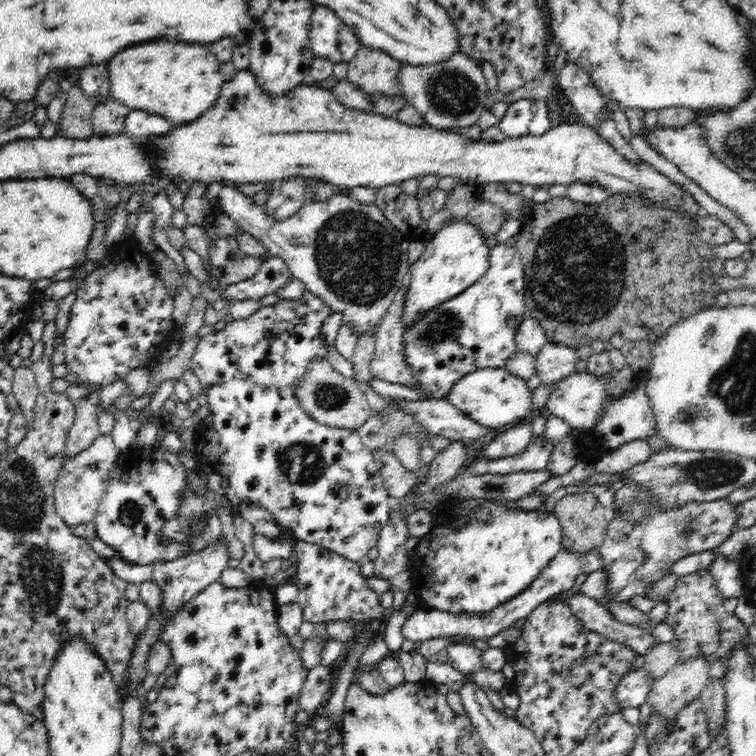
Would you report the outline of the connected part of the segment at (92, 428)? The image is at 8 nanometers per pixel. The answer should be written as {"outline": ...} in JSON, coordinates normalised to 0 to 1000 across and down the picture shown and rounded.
{"outline":[[[93,508],[86,521],[101,538],[98,562],[86,582],[86,603],[101,603],[114,595],[132,577],[130,563],[130,516],[116,516],[114,508]]]}

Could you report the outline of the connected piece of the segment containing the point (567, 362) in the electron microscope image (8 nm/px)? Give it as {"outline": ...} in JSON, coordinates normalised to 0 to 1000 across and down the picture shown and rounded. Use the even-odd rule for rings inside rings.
{"outline":[[[724,452],[708,474],[708,493],[720,509],[735,508],[758,493],[763,493],[765,466],[755,459]]]}

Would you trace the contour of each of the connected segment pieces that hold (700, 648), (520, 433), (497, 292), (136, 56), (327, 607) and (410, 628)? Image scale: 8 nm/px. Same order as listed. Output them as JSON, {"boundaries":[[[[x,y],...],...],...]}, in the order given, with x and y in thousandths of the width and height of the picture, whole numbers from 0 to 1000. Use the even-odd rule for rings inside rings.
{"boundaries":[[[[935,753],[909,759],[897,765],[892,780],[882,791],[884,807],[877,817],[877,824],[892,835],[888,852],[896,854],[898,876],[907,870],[930,868],[939,877],[955,869],[976,851],[988,851],[991,840],[984,824],[966,813],[958,804],[959,788],[948,779],[942,761]]],[[[683,561],[667,573],[657,575],[648,587],[640,590],[634,603],[646,608],[659,608],[690,601],[706,579],[704,573],[704,561]]],[[[659,321],[647,331],[647,353],[640,365],[601,394],[574,405],[556,423],[536,434],[536,479],[546,499],[561,516],[571,520],[574,528],[586,528],[604,504],[626,491],[640,487],[665,487],[683,468],[681,444],[684,434],[697,421],[694,360],[688,335],[681,325]]],[[[196,56],[196,58],[183,58],[175,63],[160,66],[140,82],[143,91],[146,127],[167,139],[175,146],[192,146],[201,151],[209,151],[222,156],[230,165],[243,165],[265,156],[272,146],[278,146],[286,132],[291,130],[291,119],[299,108],[299,102],[291,95],[292,83],[288,82],[284,71],[272,60],[246,58],[246,56]]],[[[390,716],[388,739],[393,741],[392,769],[396,778],[393,796],[401,807],[401,820],[431,823],[439,820],[467,820],[472,829],[491,828],[505,821],[508,804],[503,800],[504,787],[492,782],[485,766],[476,758],[475,742],[460,741],[438,728],[405,716]]],[[[742,726],[741,730],[728,742],[728,746],[698,774],[685,788],[665,800],[657,802],[649,811],[640,815],[624,815],[624,812],[598,812],[583,807],[556,806],[544,811],[540,820],[532,827],[534,845],[548,849],[550,853],[570,845],[590,847],[598,841],[627,844],[627,847],[646,848],[652,841],[661,839],[664,833],[684,828],[684,823],[709,807],[712,800],[722,794],[730,794],[745,788],[762,772],[763,762],[780,759],[795,750],[792,726],[778,728],[778,730],[754,730]]]]}

